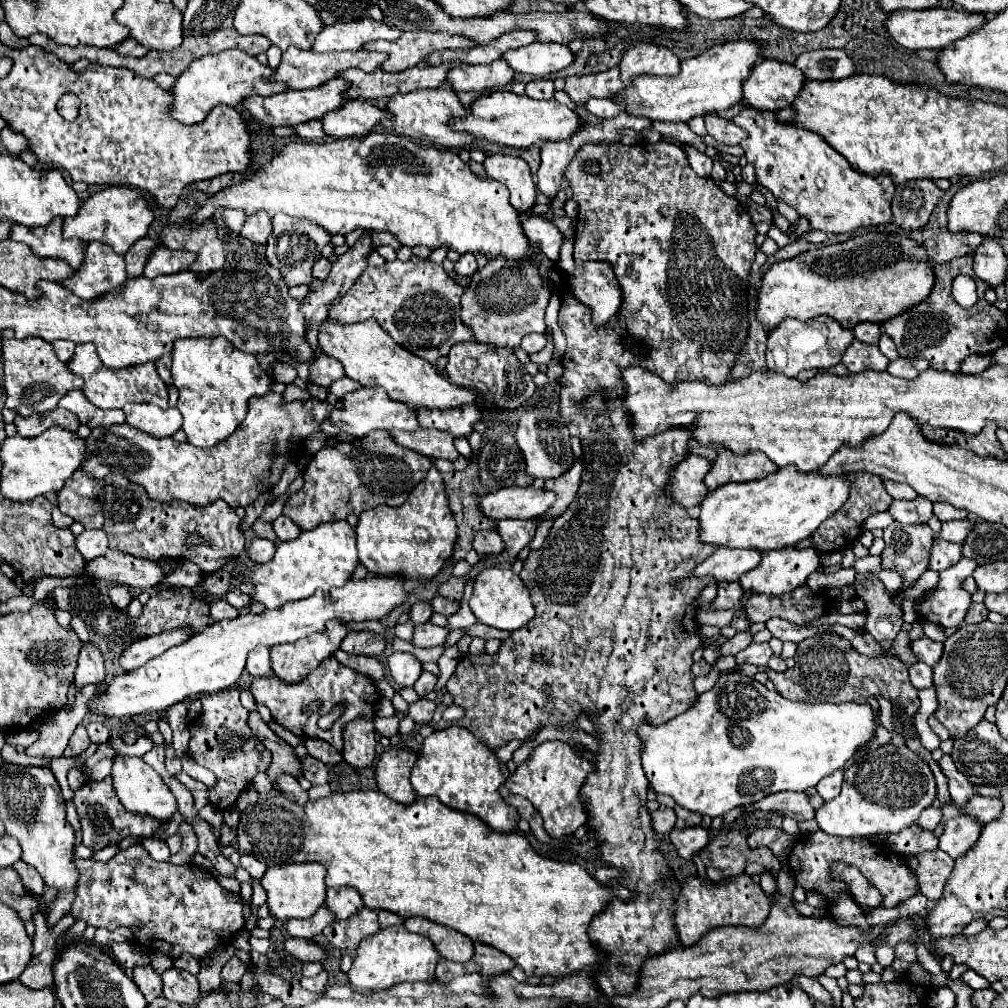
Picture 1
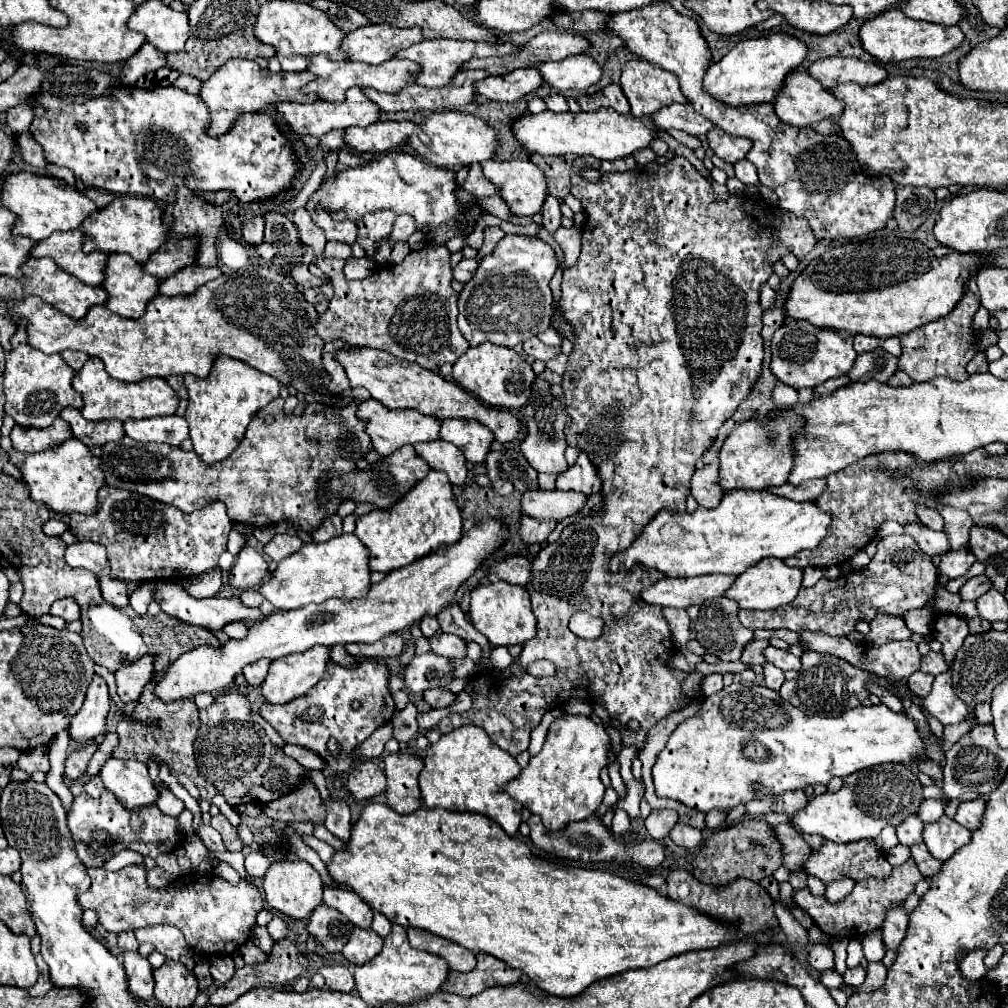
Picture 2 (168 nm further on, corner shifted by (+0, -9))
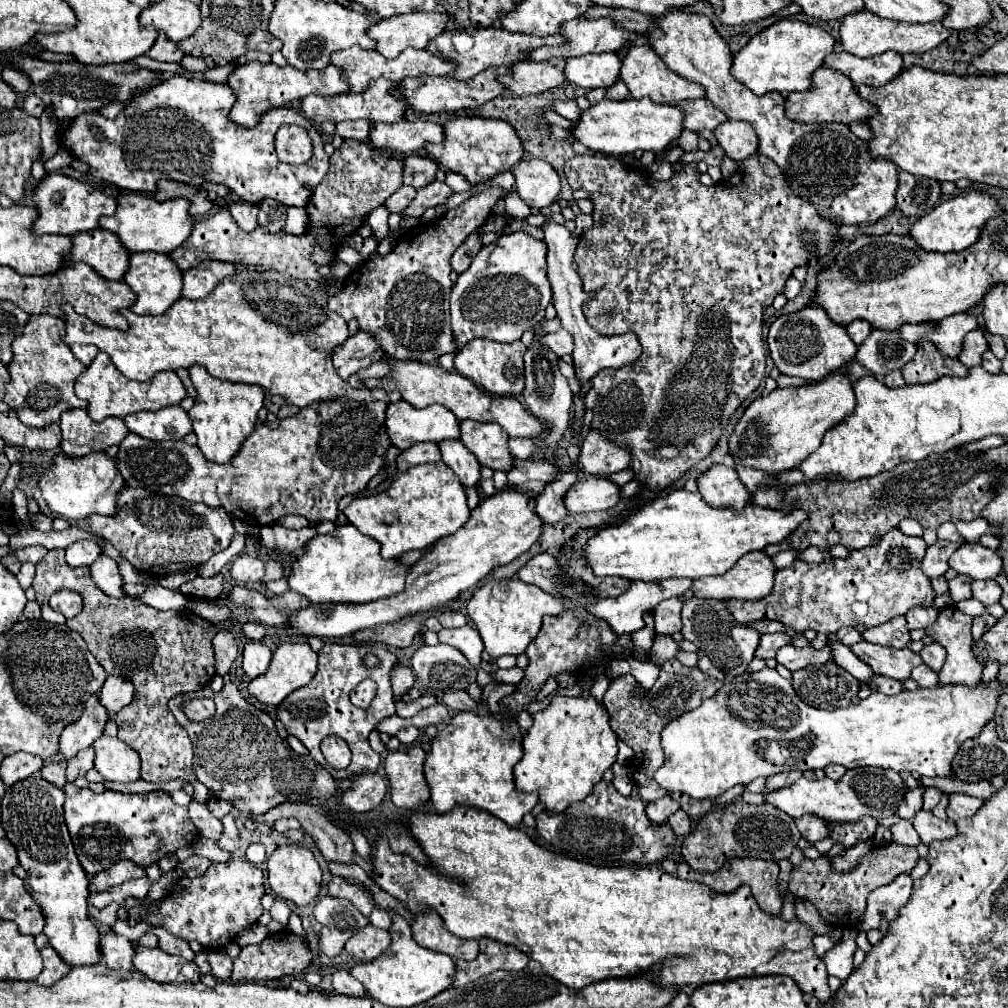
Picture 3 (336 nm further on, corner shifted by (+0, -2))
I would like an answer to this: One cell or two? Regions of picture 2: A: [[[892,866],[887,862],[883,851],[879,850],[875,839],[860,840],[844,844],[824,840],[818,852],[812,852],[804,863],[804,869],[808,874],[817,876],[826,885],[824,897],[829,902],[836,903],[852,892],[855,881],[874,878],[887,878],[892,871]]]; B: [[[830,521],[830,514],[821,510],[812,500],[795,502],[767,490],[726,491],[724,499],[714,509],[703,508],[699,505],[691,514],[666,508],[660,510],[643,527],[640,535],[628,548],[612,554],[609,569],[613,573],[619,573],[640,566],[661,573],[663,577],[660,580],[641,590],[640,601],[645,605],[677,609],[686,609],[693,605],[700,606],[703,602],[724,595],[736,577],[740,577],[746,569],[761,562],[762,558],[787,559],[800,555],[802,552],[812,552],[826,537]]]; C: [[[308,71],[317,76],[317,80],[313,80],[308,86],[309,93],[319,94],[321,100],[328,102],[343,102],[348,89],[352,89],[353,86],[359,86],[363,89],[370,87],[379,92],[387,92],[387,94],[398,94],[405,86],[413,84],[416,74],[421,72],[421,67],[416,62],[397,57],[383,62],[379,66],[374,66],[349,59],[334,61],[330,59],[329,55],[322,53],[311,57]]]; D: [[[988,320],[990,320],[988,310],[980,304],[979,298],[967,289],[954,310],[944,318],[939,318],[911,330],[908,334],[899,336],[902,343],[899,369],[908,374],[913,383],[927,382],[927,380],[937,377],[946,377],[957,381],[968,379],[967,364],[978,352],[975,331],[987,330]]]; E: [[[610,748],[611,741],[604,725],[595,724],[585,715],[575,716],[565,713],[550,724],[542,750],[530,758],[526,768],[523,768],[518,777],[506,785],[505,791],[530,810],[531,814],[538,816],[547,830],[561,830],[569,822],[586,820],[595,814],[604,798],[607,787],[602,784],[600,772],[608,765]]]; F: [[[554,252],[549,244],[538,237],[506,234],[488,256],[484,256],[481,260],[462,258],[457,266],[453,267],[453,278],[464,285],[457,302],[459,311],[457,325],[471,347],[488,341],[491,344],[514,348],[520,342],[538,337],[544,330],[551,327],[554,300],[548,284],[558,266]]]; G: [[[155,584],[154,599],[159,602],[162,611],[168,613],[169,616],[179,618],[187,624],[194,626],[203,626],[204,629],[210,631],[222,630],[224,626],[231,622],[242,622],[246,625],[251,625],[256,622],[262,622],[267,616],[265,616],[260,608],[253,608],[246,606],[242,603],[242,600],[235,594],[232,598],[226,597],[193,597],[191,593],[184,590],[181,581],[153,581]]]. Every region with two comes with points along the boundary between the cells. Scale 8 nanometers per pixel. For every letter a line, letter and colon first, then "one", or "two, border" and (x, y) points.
A: two, border (854, 881), (849, 876), (843, 876), (832, 879), (826, 885)
B: two, border (663, 577), (687, 578), (710, 573), (723, 573), (735, 577)
C: one
D: two, border (981, 305), (971, 319), (970, 327), (974, 331)
E: one
F: two, border (479, 260), (473, 275), (463, 283)
G: one

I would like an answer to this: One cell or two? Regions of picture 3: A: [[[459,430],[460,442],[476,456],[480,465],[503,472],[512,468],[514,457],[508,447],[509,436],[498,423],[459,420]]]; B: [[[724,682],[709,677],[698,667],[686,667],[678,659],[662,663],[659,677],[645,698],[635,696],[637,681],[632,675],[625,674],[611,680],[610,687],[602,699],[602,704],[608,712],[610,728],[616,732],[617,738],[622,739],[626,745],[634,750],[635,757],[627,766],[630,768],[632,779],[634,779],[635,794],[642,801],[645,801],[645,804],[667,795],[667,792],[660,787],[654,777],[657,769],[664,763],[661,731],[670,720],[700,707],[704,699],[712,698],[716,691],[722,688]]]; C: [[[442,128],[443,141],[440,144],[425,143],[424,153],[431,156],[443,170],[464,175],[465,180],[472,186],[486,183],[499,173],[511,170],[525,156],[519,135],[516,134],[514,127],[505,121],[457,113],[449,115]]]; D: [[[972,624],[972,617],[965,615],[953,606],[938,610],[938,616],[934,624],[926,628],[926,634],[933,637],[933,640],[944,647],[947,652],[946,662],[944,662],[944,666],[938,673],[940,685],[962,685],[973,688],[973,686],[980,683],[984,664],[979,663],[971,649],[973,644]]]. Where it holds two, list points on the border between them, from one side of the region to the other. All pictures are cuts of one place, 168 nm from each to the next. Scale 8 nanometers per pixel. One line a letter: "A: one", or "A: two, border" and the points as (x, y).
A: one
B: one
C: one
D: one

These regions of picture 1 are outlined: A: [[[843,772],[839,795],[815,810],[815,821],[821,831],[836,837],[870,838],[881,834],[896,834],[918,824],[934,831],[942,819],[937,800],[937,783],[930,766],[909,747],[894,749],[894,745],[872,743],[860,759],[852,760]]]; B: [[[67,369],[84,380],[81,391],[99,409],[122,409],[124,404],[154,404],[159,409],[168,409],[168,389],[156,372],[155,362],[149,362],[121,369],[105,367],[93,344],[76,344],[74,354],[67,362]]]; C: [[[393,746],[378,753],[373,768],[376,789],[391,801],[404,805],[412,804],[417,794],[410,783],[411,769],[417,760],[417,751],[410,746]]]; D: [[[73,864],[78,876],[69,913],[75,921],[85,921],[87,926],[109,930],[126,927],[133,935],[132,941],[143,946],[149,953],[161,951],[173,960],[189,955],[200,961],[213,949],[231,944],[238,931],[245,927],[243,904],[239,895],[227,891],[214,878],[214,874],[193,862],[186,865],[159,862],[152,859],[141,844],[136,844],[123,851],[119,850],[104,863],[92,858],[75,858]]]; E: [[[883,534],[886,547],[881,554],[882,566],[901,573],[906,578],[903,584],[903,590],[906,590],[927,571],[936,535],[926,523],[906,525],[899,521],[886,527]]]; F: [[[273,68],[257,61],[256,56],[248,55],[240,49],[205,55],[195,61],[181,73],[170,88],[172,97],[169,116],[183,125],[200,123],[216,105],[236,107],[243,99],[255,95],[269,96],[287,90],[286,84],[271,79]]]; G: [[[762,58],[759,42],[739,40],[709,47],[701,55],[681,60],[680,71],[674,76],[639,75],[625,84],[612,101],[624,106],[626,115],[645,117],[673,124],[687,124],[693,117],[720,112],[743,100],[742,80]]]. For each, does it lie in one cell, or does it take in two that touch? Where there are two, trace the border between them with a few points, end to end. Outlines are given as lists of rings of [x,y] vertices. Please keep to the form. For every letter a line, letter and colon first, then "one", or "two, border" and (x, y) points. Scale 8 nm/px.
A: two, border (936, 804), (926, 808), (919, 815), (917, 823)
B: one
C: one
D: one
E: one
F: one
G: one

